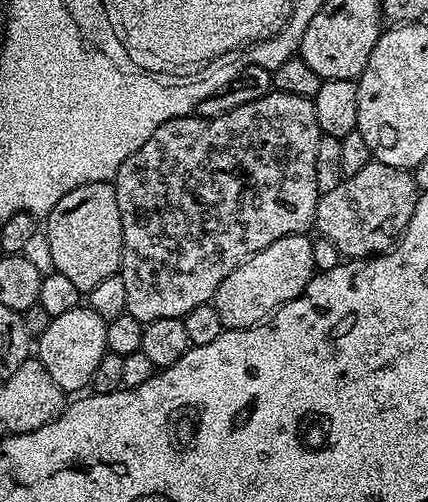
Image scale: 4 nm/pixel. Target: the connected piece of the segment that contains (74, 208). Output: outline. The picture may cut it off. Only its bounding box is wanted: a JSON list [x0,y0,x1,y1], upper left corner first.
[46,182,122,293]

